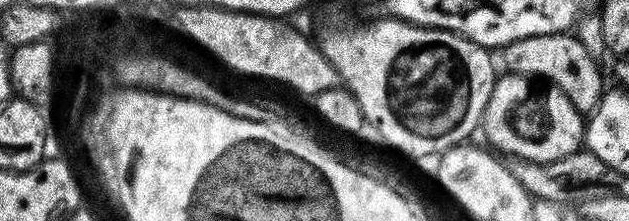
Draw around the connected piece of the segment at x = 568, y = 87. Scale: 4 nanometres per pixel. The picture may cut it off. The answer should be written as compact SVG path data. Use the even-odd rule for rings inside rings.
M575 33L526 36L526 40L514 40L514 44L503 47L503 54L504 62L508 65L505 67L511 73L525 74L527 78L543 80L557 86L581 115L591 115L606 89L604 74L599 66L601 63L586 52Z

